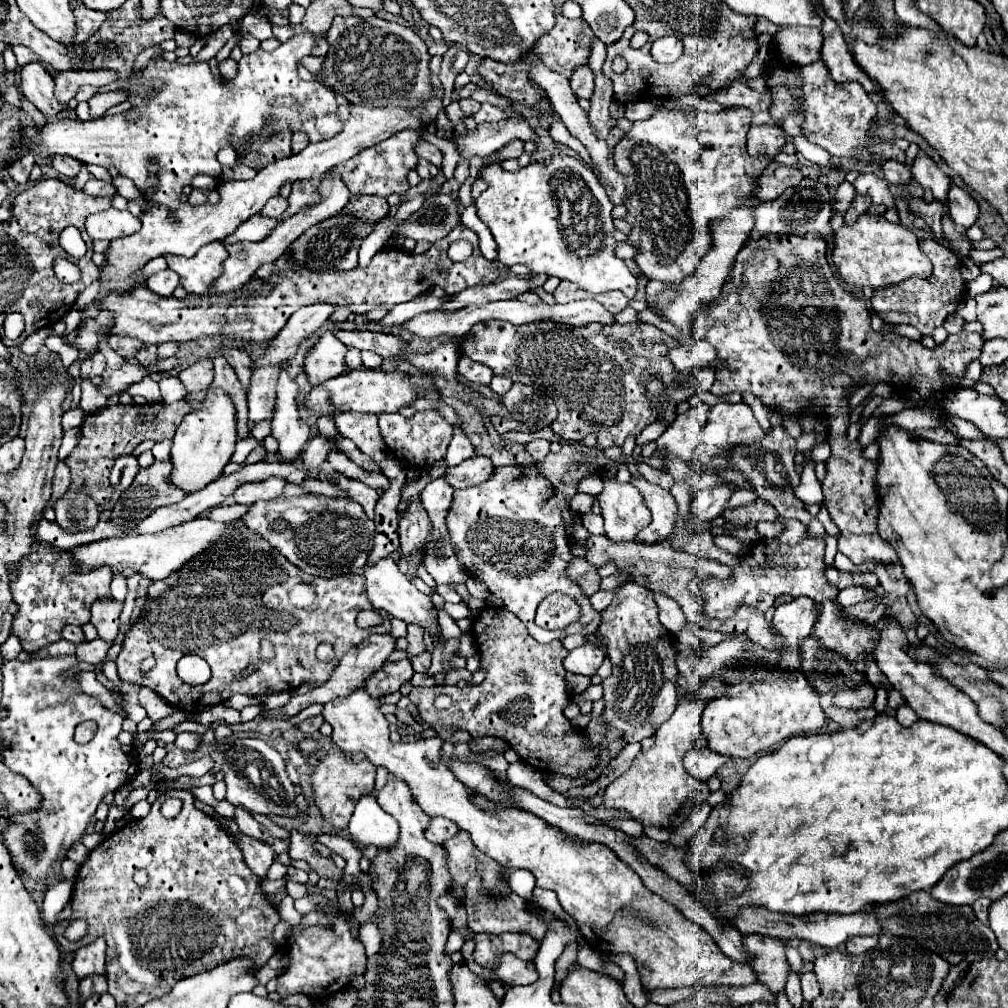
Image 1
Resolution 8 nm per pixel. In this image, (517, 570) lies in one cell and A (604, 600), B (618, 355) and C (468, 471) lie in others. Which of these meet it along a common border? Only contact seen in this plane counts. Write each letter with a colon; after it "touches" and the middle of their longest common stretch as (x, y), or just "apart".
A: touches (593, 605)
B: touches (571, 441)
C: touches (476, 484)

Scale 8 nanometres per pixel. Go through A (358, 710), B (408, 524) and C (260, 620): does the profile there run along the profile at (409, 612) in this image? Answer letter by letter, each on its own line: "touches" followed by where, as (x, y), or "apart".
A: apart
B: touches (402, 571)
C: touches (364, 590)

